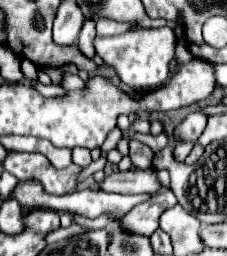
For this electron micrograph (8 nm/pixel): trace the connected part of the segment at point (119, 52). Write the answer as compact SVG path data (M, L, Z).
M137 28L116 36L96 36L93 44L95 52L119 72L121 80L129 86L141 86L143 90L153 90L167 80L169 60L175 56L175 34L169 28Z

